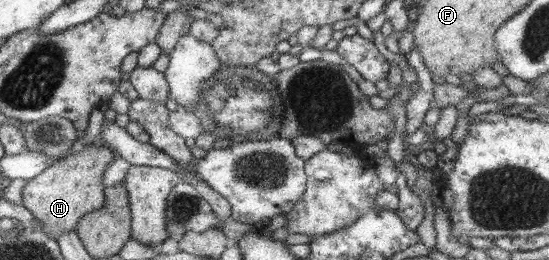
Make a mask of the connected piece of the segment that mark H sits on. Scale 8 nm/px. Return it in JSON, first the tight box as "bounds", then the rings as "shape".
{"bounds":[22,137,115,239],"shape":[[[97,137],[94,144],[85,146],[81,151],[68,154],[63,159],[50,165],[43,173],[30,179],[23,187],[22,205],[36,216],[43,224],[42,230],[55,239],[62,233],[75,229],[76,224],[84,215],[102,208],[104,205],[104,173],[115,161],[113,149],[99,147]]]}

